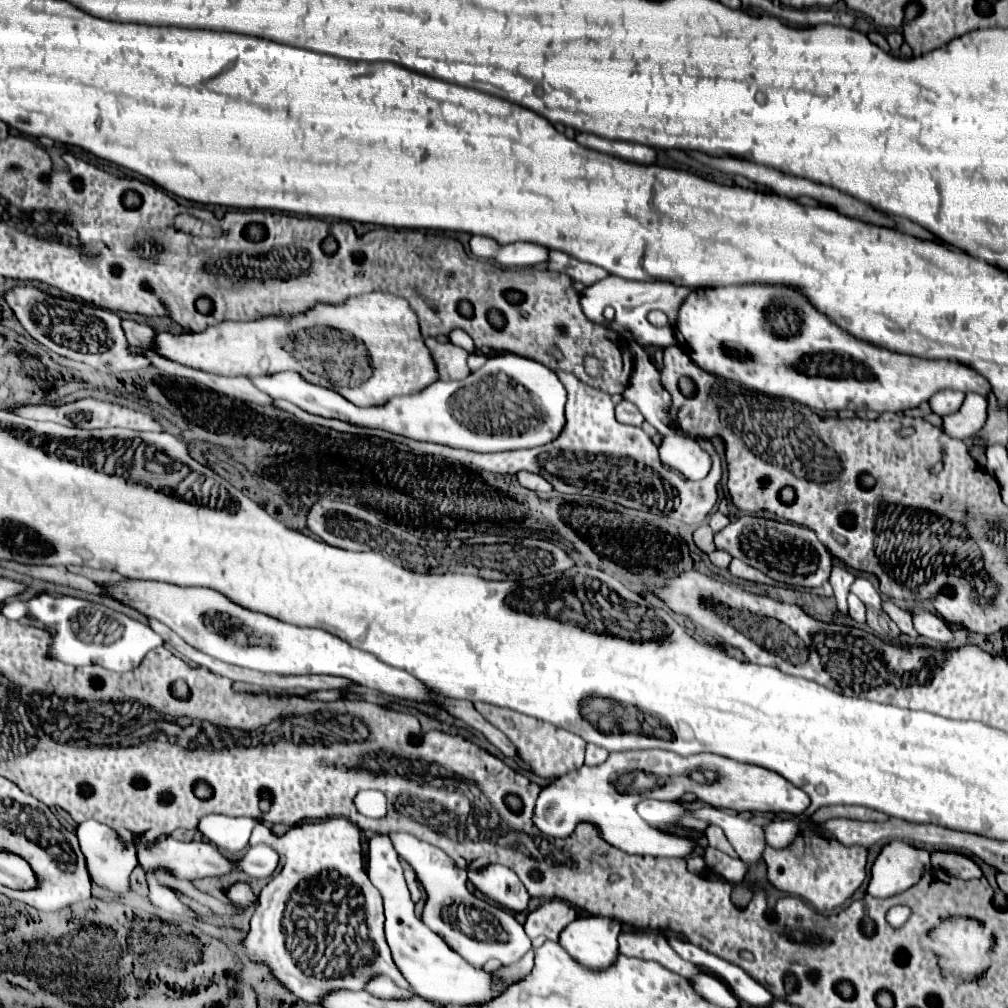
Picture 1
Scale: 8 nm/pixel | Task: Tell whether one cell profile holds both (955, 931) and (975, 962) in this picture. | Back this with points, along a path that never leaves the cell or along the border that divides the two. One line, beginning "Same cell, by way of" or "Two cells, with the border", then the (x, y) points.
Same cell, by way of (970, 962)

